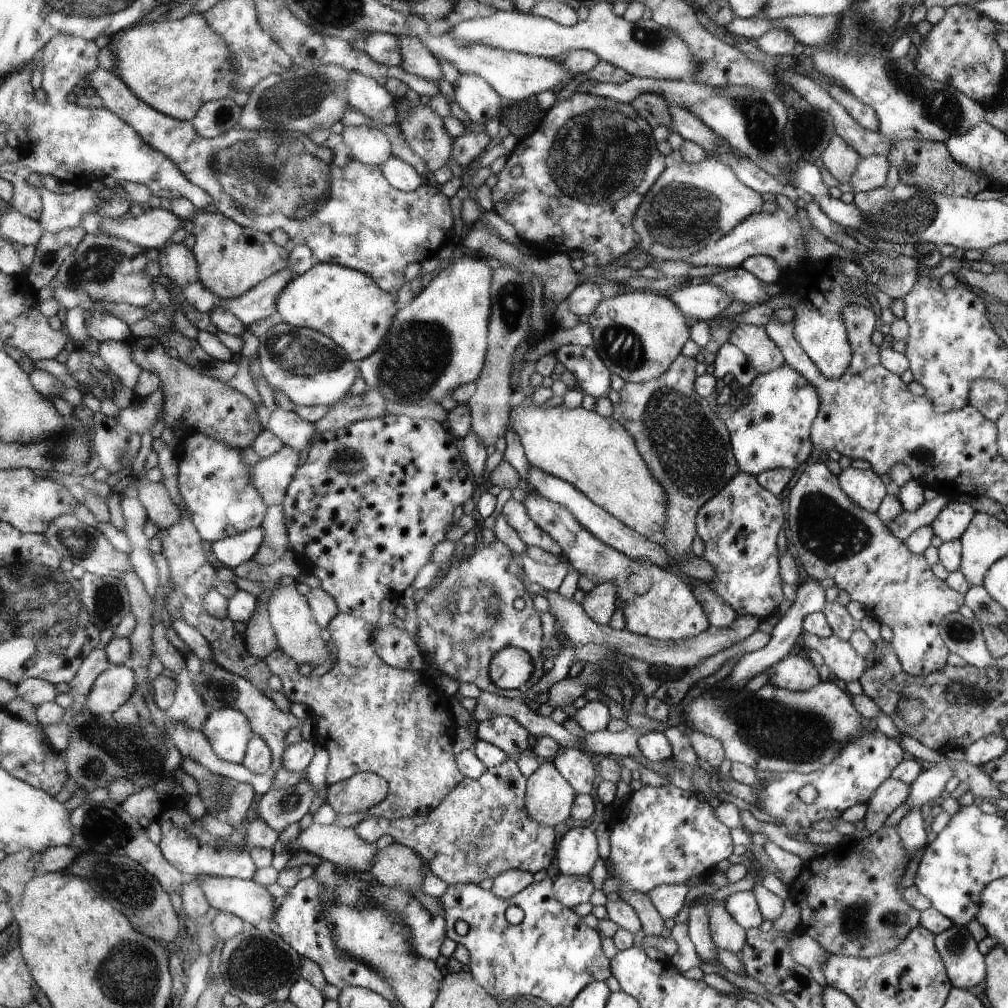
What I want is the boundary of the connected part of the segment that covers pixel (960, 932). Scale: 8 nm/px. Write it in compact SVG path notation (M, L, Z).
M953 924L948 930L936 935L936 945L953 987L972 988L985 980L985 955L981 953L979 942L968 927Z

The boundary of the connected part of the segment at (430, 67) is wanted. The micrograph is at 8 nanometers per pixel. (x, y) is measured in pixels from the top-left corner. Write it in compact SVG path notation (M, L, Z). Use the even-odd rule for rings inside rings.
M401 34L397 36L400 44L402 62L399 64L407 73L432 79L438 85L438 78L443 76L438 60L422 44L418 37Z

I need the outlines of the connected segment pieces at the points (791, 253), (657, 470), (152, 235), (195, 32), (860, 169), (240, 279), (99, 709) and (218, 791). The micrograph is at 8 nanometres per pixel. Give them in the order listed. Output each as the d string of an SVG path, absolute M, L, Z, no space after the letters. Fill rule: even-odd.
M780 208L773 214L754 213L746 217L730 234L705 246L686 261L698 268L720 266L722 271L712 276L708 275L706 283L722 287L731 294L733 300L754 307L775 296L768 295L762 288L762 281L741 267L742 261L752 256L773 258L781 268L781 274L774 282L782 287L778 295L794 296L794 304L791 305L795 311L793 334L826 378L838 378L848 370L852 360L850 336L847 334L841 314L849 304L848 294L854 294L854 291L849 278L838 269L840 258L829 257L828 260L815 262L806 254L801 235L802 228L798 221L797 214L796 220L791 220ZM726 267L731 269L726 270Z
M676 358L664 374L645 383L625 382L620 394L620 402L613 404L612 418L616 419L636 439L637 450L650 466L667 492L668 522L663 530L667 542L665 551L675 560L682 561L692 556L692 540L696 538L696 518L705 502L712 500L737 476L740 468L733 455L732 435L729 427L718 414L714 396L702 398L697 393L698 361L701 358Z
M164 207L147 208L140 216L130 215L117 219L105 219L96 213L87 214L81 224L87 233L108 233L121 239L126 239L138 246L149 248L164 248L172 234L180 230L183 219L174 215Z
M191 13L172 22L140 22L115 37L111 47L117 60L114 72L122 82L125 82L142 102L179 121L192 122L205 104L226 98L235 92L235 72L227 42L202 13Z
M882 155L862 157L849 181L854 193L865 193L884 187L889 166L889 160Z
M212 208L196 211L192 221L195 224L193 232L195 245L192 250L199 264L201 281L208 290L213 291L221 299L238 298L253 286L256 286L261 280L287 266L289 252L284 247L274 244L269 234L242 228L238 223L226 218L222 213L218 213Z
M108 664L96 677L81 706L94 714L115 713L129 701L136 688L136 673L128 665Z
M182 756L181 768L192 775L198 784L198 795L206 808L206 815L216 817L223 812L225 803L235 791L237 782L229 777L216 775L198 760Z

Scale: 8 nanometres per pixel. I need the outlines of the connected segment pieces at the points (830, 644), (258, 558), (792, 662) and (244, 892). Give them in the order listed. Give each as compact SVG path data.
M806 630L803 634L805 646L809 650L814 648L816 652L820 652L833 680L843 680L846 684L851 680L859 680L868 668L866 657L860 654L849 640L834 634L820 638Z
M281 504L269 506L269 513L266 514L262 528L265 530L265 535L261 547L252 560L258 566L265 567L280 560L290 547L285 512Z
M798 654L785 656L765 672L769 676L767 684L791 691L805 691L823 681L812 661Z
M202 873L201 875L195 876L195 881L202 889L212 908L241 918L248 924L248 927L255 927L256 924L260 922L260 920L264 920L264 918L269 921L275 915L275 912L278 910L277 906L280 904L279 899L272 902L272 900L270 900L272 896L264 887L250 879L244 880Z

